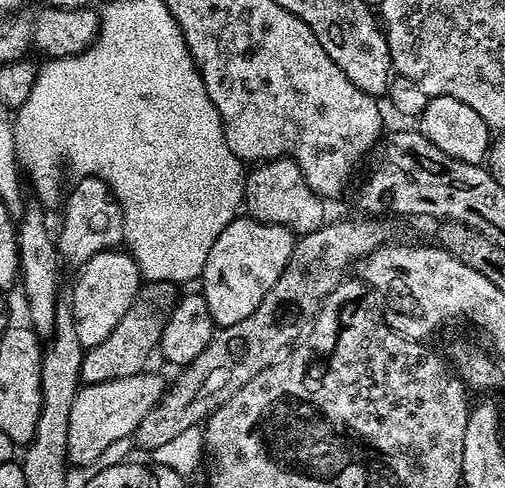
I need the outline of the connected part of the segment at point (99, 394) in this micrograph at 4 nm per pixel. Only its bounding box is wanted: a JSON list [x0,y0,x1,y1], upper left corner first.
[68,370,164,464]

